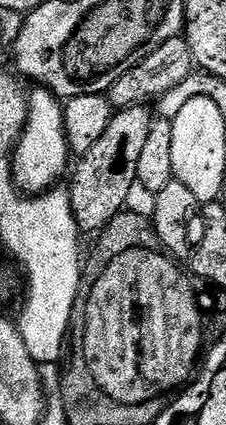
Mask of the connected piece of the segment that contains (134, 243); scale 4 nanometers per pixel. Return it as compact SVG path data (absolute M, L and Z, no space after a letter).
M126 209L122 210L122 213L111 219L111 223L98 234L96 241L97 243L86 265L83 265L80 287L79 291L76 293L75 306L72 308L71 313L71 347L72 349L74 347L77 353L81 353L87 348L87 337L89 337L89 305L91 305L93 293L95 293L97 285L101 283L101 279L105 277L105 273L117 263L119 257L123 257L123 255L127 255L127 253L143 251L143 253L157 255L157 257L161 257L163 261L170 261L172 259L169 250L162 246L150 218L137 215L137 213Z

